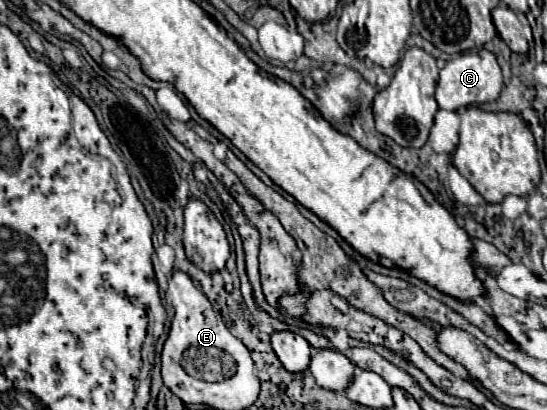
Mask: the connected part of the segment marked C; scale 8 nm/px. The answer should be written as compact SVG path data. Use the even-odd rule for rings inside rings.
M479 50L479 54L467 52L467 54L461 54L457 58L451 58L447 62L447 66L439 72L435 100L437 100L439 108L459 110L461 106L497 100L501 88L503 88L503 76L501 76L501 68L497 64L497 58L487 50Z

